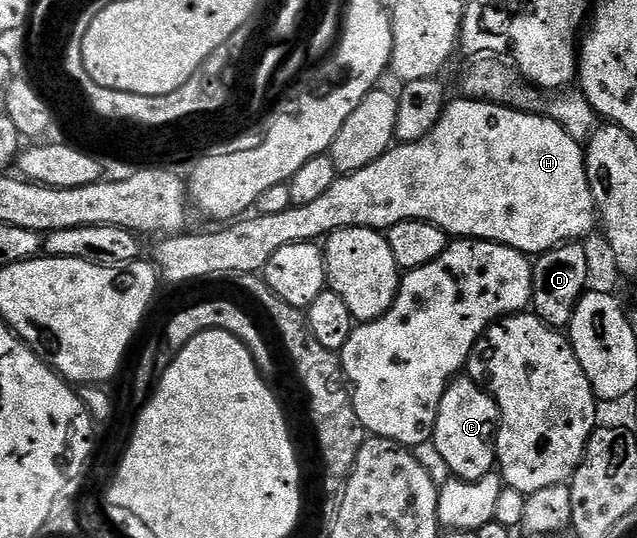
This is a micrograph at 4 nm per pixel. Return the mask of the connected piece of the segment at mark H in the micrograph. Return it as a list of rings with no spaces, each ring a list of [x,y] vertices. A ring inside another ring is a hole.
[[[463,97],[456,99],[445,106],[440,114],[440,119],[422,137],[417,143],[400,143],[389,147],[388,152],[378,161],[370,161],[366,169],[358,169],[352,175],[340,175],[334,185],[330,185],[329,191],[322,197],[316,198],[310,205],[298,205],[286,209],[283,213],[266,213],[265,215],[253,214],[251,217],[241,218],[231,225],[224,225],[221,231],[204,231],[201,235],[192,235],[193,233],[181,233],[179,235],[169,235],[161,238],[156,247],[156,259],[154,266],[158,272],[159,278],[168,283],[192,283],[195,279],[208,279],[211,275],[229,275],[235,277],[238,275],[251,275],[253,273],[263,272],[266,261],[282,249],[282,245],[294,245],[295,243],[311,243],[313,241],[323,240],[332,234],[338,227],[369,227],[375,231],[383,232],[385,229],[398,225],[402,221],[417,219],[438,225],[450,237],[459,237],[461,239],[489,239],[491,243],[505,243],[507,247],[513,247],[522,252],[522,254],[535,257],[542,254],[543,251],[549,251],[555,247],[560,247],[564,243],[573,241],[587,240],[587,235],[592,230],[597,230],[598,216],[596,213],[596,202],[590,193],[590,185],[586,177],[584,168],[584,147],[579,143],[573,143],[570,133],[562,129],[553,119],[548,119],[544,115],[537,115],[530,111],[518,111],[515,107],[501,105],[495,101],[481,101],[476,97]]]

